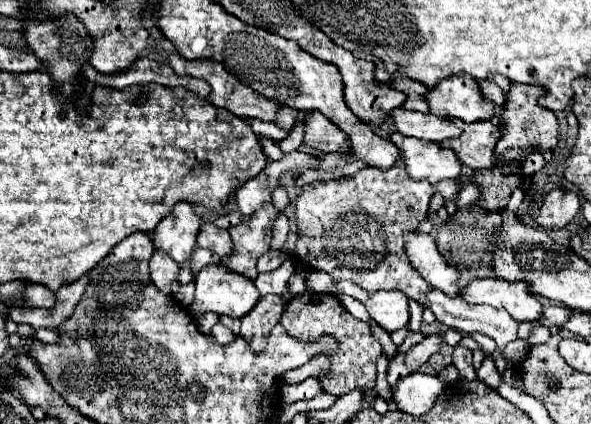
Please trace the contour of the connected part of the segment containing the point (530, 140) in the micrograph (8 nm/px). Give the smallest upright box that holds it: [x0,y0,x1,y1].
[499,84,559,160]

